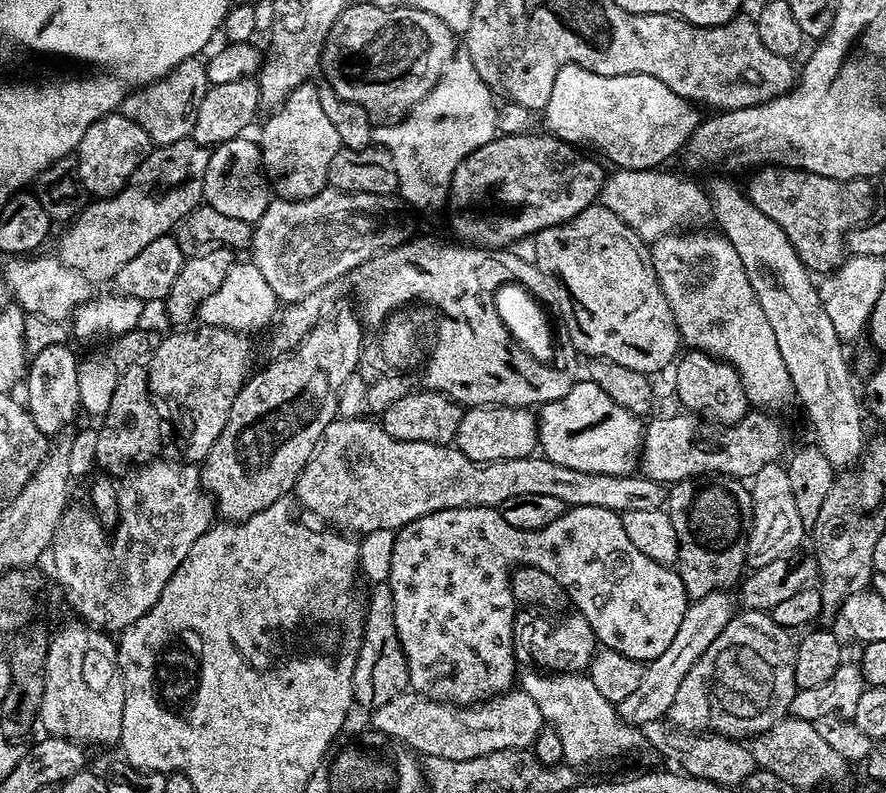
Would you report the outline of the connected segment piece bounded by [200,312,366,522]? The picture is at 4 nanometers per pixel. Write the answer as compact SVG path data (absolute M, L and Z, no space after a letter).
M340 312L333 320L328 319L321 319L299 348L281 355L284 356L281 360L274 361L260 373L257 371L249 375L238 398L234 398L230 418L226 418L226 426L222 426L218 442L214 442L200 468L200 482L204 485L204 491L214 498L215 511L219 515L221 512L225 521L248 520L266 510L266 506L274 506L274 502L285 499L295 489L302 470L320 447L326 426L337 419L342 386L346 378L350 378L350 374L360 367L361 352L366 345L365 325L362 320L360 325L359 318L352 312Z

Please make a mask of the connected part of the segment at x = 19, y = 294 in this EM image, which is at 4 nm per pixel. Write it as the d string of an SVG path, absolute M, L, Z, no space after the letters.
M53 255L35 258L14 258L2 273L2 279L9 297L15 307L21 308L29 316L40 316L44 320L64 322L69 319L80 304L86 303L94 296L93 285L85 278L70 270Z

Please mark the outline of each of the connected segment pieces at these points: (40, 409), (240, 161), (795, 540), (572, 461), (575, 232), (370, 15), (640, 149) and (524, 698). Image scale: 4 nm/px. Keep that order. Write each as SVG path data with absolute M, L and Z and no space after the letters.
M67 343L47 346L39 350L26 364L26 384L28 380L28 413L34 418L34 426L42 434L55 438L63 428L68 428L76 420L76 412L81 411L78 394L78 356L75 356Z
M247 135L238 136L211 149L204 179L203 203L229 218L242 218L242 222L255 225L268 209L270 184L262 167L260 145L255 139L248 139Z
M775 462L758 471L750 480L750 491L754 518L748 532L747 567L753 570L795 553L801 547L799 544L806 540L806 529L802 518L798 518L794 493L790 490L790 474L783 463Z
M591 378L573 383L570 394L561 400L543 405L538 412L540 426L539 451L545 460L553 460L562 466L570 466L570 470L586 470L590 474L610 474L614 476L630 476L637 471L638 461L642 456L642 445L646 433L641 417L630 410L618 406L602 386L598 386Z
M597 202L590 205L586 210L582 210L582 214L578 214L565 224L559 224L537 232L534 239L536 242L536 264L546 274L554 278L554 282L558 282L558 286L561 287L562 304L559 315L564 316L565 322L568 323L568 336L572 339L572 344L578 351L585 352L588 358L618 362L618 366L626 366L629 370L638 370L649 374L662 371L668 363L671 365L677 359L682 348L678 322L674 322L674 310L670 308L670 302L666 300L666 294L656 277L651 247L637 232L630 230L630 226L626 226L626 222L622 222L622 218L618 218L618 214L614 214L614 210L610 210L605 204Z
M352 2L330 26L320 68L326 83L342 98L365 108L373 121L395 122L434 90L457 51L457 33L426 10L407 6L379 9Z
M563 64L554 78L542 116L548 123L547 131L559 140L573 146L583 145L585 140L617 169L646 170L667 165L664 163L687 145L700 125L699 111L693 101L674 94L666 82L658 82L650 74L603 76L577 64Z
M409 690L392 698L386 706L371 709L370 716L375 731L399 740L413 752L451 760L473 760L498 750L532 748L546 727L542 710L523 690L509 690L503 696L467 706L443 704Z

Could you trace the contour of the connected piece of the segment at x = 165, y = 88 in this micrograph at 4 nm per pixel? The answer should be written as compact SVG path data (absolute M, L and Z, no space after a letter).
M193 58L186 62L178 62L170 74L166 74L145 88L134 88L128 97L120 103L119 115L130 118L146 130L149 141L153 145L173 144L191 137L194 122L198 114L198 106L202 106L202 98L206 98L209 90L208 65L203 59Z

